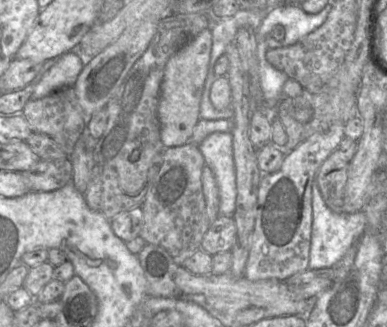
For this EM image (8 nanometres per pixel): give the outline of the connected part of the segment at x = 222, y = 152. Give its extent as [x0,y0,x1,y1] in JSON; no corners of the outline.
[199,132,237,218]

